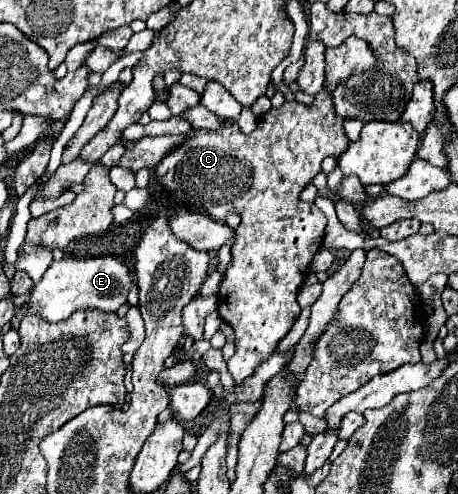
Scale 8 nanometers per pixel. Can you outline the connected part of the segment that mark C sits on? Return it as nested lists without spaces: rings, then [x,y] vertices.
[[[346,38],[340,46],[326,48],[324,58],[324,86],[314,96],[310,106],[296,100],[286,100],[280,108],[270,108],[264,116],[260,116],[252,134],[244,134],[232,120],[224,120],[220,130],[192,128],[186,134],[186,142],[176,146],[176,150],[172,148],[154,168],[154,178],[164,188],[164,192],[184,204],[188,210],[200,210],[200,214],[208,214],[210,218],[222,218],[230,212],[242,216],[236,242],[232,246],[232,262],[226,270],[226,276],[222,278],[218,292],[218,314],[226,324],[232,326],[236,334],[236,352],[228,360],[228,372],[236,384],[242,384],[244,378],[252,376],[256,368],[276,352],[280,340],[288,334],[300,314],[296,296],[306,274],[310,272],[308,266],[312,258],[322,246],[326,226],[326,216],[322,210],[318,210],[316,204],[302,202],[300,194],[312,182],[312,178],[322,172],[322,160],[328,156],[338,158],[350,144],[344,132],[344,118],[336,116],[332,110],[332,90],[350,76],[362,74],[380,64],[380,60],[374,56],[374,50],[360,38]]]

